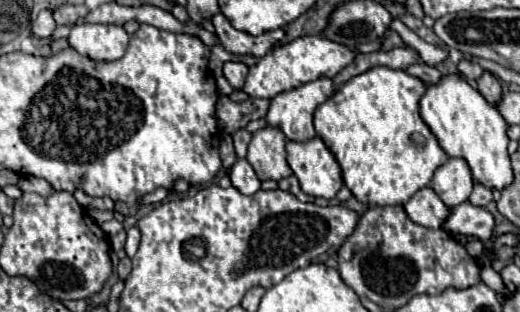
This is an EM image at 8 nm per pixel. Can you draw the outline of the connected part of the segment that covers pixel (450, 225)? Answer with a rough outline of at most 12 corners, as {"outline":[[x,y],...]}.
{"outline":[[470,202],[450,208],[442,228],[480,238],[493,262],[494,218]]}

